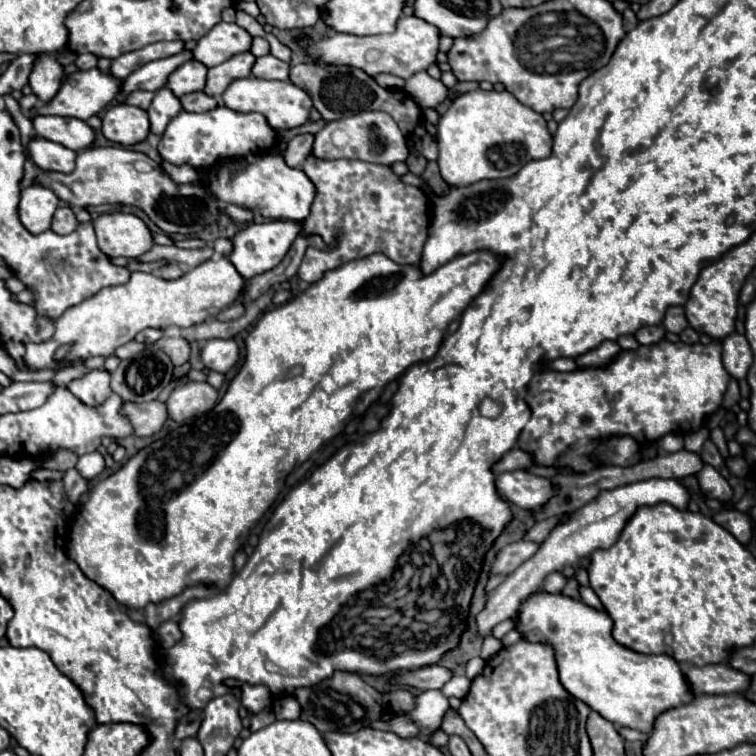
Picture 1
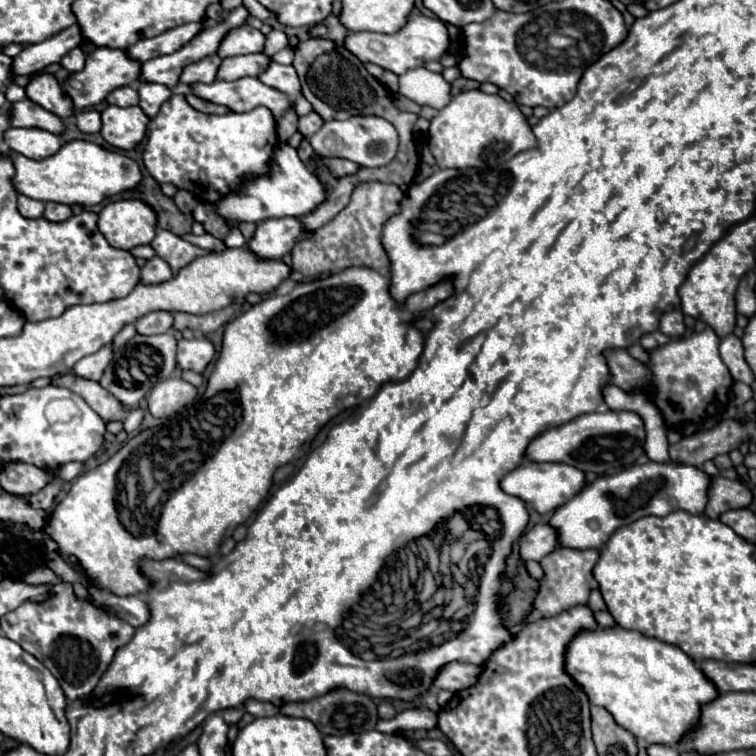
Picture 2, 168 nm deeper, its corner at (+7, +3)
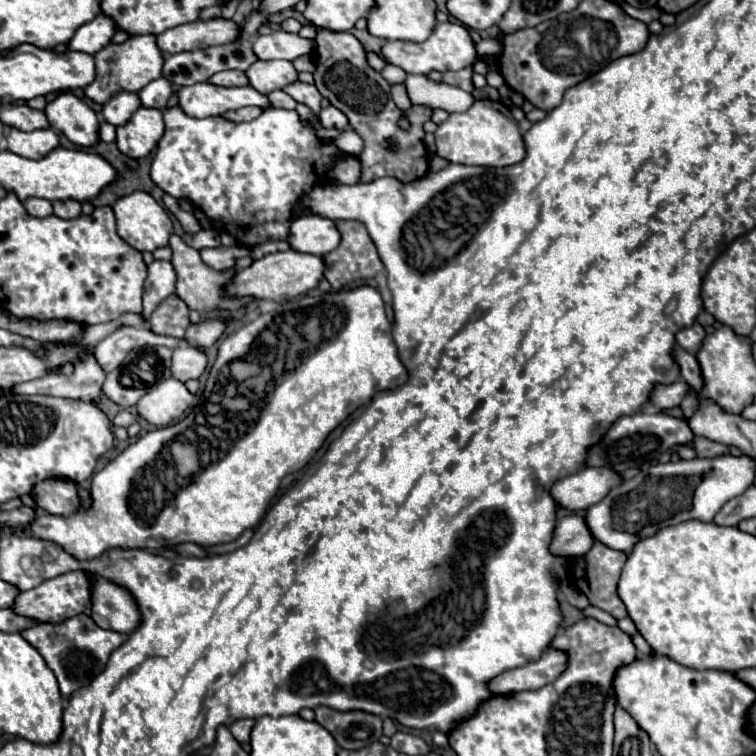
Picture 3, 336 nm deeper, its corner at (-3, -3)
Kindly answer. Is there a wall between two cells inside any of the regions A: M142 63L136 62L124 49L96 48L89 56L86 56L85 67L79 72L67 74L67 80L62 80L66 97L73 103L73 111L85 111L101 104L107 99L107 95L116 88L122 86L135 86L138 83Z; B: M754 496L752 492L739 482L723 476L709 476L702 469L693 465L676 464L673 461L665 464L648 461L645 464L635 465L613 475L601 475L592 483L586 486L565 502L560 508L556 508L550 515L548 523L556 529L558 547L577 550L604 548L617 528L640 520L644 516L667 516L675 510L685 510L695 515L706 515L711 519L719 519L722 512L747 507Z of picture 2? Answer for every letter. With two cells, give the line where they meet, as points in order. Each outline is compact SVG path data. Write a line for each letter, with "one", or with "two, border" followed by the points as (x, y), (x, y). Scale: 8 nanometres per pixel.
A: one
B: two, border (710, 476), (706, 493), (706, 504), (703, 510), (704, 514)

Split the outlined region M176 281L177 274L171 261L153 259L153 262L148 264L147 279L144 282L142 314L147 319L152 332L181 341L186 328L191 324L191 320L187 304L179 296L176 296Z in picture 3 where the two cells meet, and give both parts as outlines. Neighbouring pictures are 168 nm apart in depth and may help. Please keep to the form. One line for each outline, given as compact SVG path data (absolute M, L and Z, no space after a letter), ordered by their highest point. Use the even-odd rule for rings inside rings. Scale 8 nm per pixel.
M153 259L153 262L148 264L142 295L142 314L147 320L162 300L176 294L176 281L177 274L171 261Z
M173 294L159 303L147 322L155 334L173 337L181 341L186 328L191 324L189 313L190 309L187 304L179 296Z

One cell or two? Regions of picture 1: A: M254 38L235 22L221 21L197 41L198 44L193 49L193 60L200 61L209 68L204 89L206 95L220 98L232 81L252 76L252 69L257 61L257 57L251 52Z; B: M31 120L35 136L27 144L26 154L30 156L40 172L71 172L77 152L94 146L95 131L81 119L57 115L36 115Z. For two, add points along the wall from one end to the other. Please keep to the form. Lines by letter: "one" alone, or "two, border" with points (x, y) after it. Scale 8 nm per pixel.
A: two, border (250, 52), (234, 54), (230, 58), (209, 68)
B: two, border (35, 136), (39, 135), (54, 140), (76, 152)

